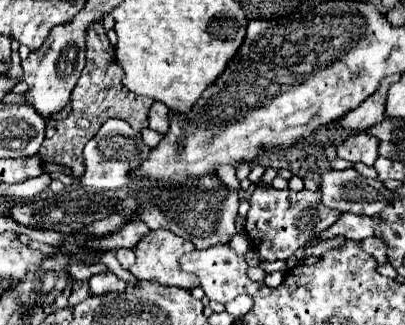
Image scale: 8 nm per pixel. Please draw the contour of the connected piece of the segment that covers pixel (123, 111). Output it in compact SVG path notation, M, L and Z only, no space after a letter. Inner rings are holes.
M96 22L88 30L88 50L86 50L86 68L82 70L82 76L76 82L76 88L72 90L72 110L68 118L64 120L48 120L46 122L46 138L40 148L40 156L50 160L52 164L68 166L72 170L74 178L82 178L84 174L84 156L82 150L86 142L98 132L100 124L108 118L122 118L128 120L134 130L148 128L148 110L152 108L154 100L132 94L128 88L124 88L122 78L124 70L112 62L114 46L108 42L108 36L104 32L102 22Z

